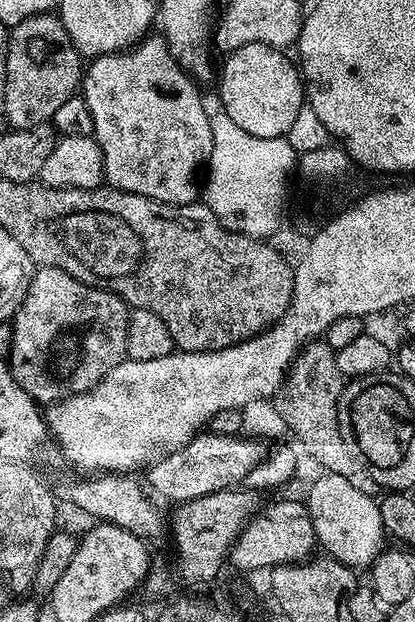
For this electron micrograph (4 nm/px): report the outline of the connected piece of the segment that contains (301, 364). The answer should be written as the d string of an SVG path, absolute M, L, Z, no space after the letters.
M327 340L309 341L292 360L274 404L285 420L287 432L300 440L299 448L304 448L321 465L324 473L340 475L358 491L375 498L381 492L380 485L366 475L362 463L358 463L358 459L346 451L346 443L342 443L338 427L338 399L345 384L345 377L338 371L336 350L329 347Z

